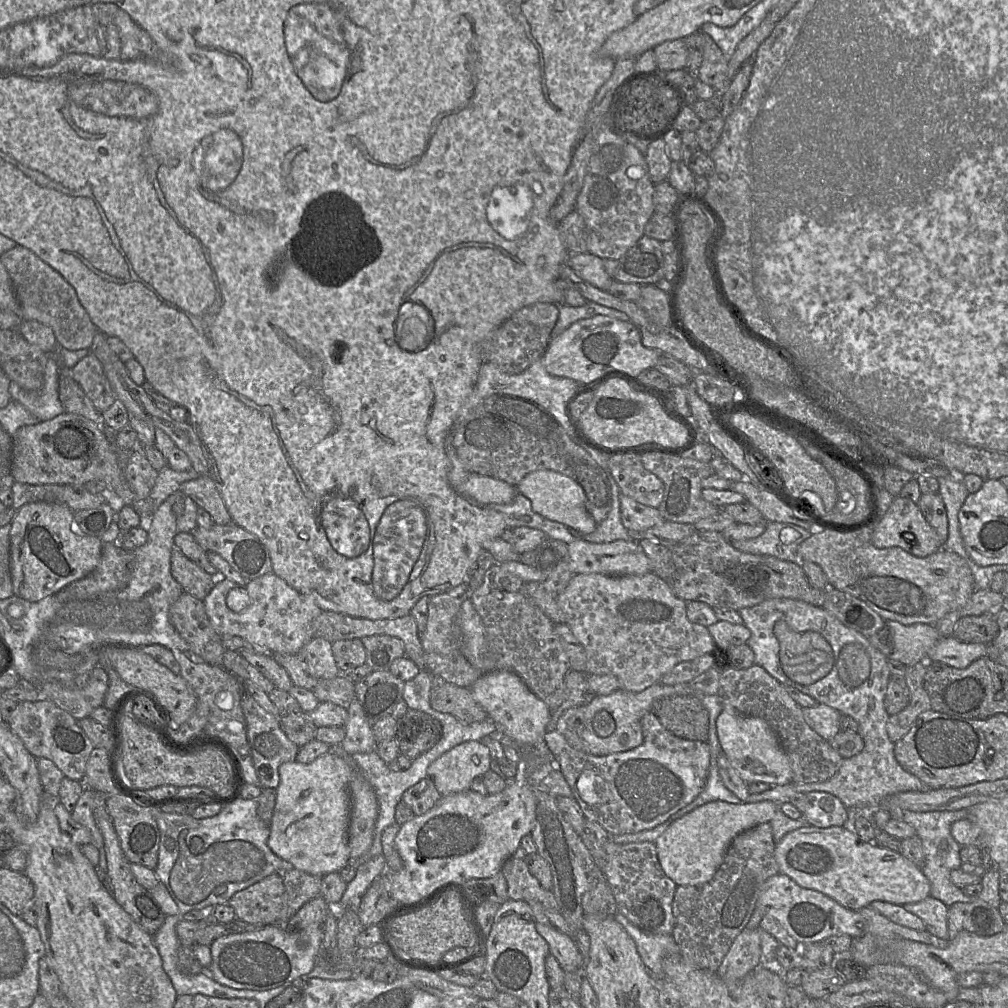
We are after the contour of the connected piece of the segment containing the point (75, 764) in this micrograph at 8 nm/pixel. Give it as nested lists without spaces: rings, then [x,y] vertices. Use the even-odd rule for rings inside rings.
[[[49,700],[19,702],[8,725],[35,758],[47,758],[54,762],[65,777],[83,781],[86,764],[94,746],[79,726],[78,720],[66,711]]]

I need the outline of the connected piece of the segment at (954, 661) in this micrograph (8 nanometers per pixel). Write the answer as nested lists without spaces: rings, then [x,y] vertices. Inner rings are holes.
[[[950,636],[937,642],[929,651],[927,661],[938,661],[955,668],[965,668],[975,660],[988,656],[989,644],[965,643]]]

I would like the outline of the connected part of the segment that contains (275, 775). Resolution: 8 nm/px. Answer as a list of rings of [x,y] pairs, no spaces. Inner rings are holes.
[[[244,692],[241,707],[247,726],[247,743],[259,778],[259,786],[276,789],[280,783],[279,766],[285,762],[295,761],[300,748],[286,736],[279,717],[264,710],[249,693]]]

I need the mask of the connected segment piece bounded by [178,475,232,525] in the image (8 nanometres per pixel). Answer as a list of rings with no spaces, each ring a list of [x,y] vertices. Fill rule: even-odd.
[[[200,475],[196,479],[183,482],[179,489],[190,497],[198,507],[206,510],[217,525],[227,525],[232,518],[224,501],[209,475]]]

